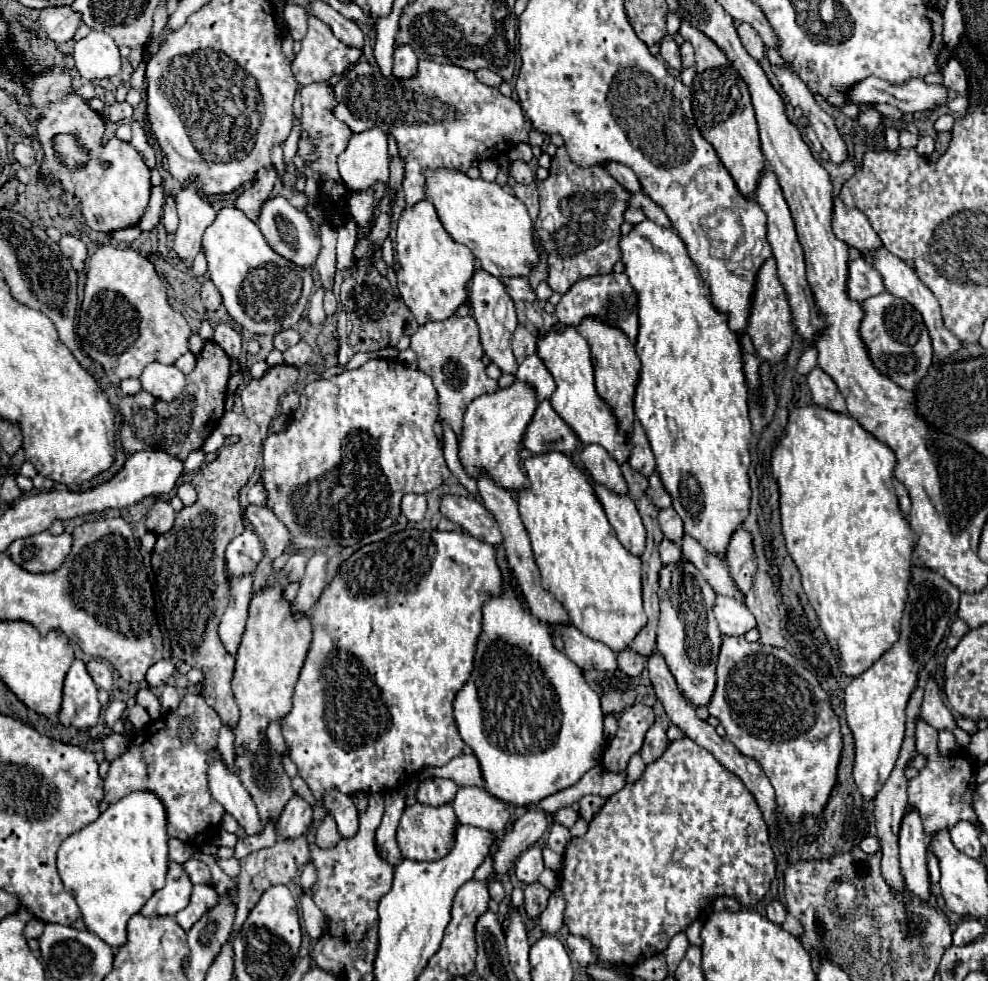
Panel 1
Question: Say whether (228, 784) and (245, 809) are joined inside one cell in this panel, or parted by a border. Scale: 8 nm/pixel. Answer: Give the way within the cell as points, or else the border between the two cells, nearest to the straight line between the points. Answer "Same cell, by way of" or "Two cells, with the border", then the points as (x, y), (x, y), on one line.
Same cell, by way of (239, 803)

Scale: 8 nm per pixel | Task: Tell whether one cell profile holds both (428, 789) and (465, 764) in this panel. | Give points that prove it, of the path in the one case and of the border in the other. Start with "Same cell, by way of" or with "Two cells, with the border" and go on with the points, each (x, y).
Two cells, with the border (419, 781), (423, 781), (427, 778), (432, 777), (446, 778), (449, 780), (453, 780), (453, 782), (455, 782), (455, 784), (457, 784), (458, 787)

